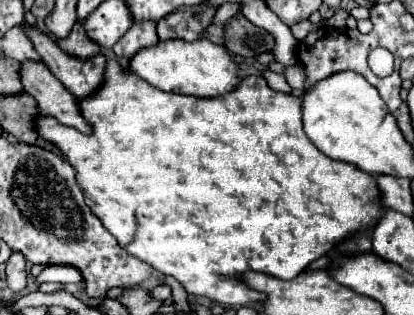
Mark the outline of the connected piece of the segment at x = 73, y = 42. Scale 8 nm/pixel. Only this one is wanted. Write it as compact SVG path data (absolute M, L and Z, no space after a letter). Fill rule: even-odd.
M77 23L71 31L71 35L67 39L61 39L59 45L65 49L65 53L73 55L73 57L83 57L83 59L91 59L97 53L101 53L101 49L97 45L93 45L93 41L87 41L85 33L83 33L83 25Z

